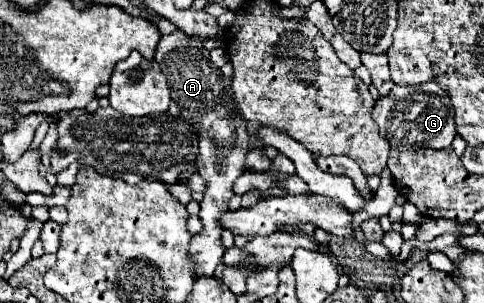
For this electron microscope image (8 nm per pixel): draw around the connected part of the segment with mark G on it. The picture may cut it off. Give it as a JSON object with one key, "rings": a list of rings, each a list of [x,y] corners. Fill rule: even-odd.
{"rings":[[[432,80],[422,86],[394,86],[390,94],[380,96],[374,102],[372,120],[378,124],[380,136],[396,150],[442,150],[450,148],[456,136],[454,106],[450,96]]]}

